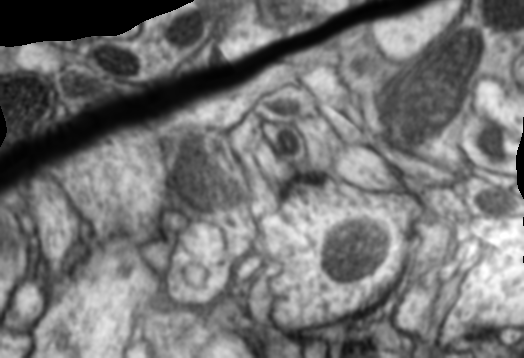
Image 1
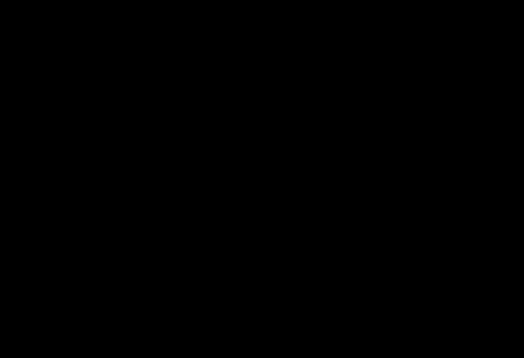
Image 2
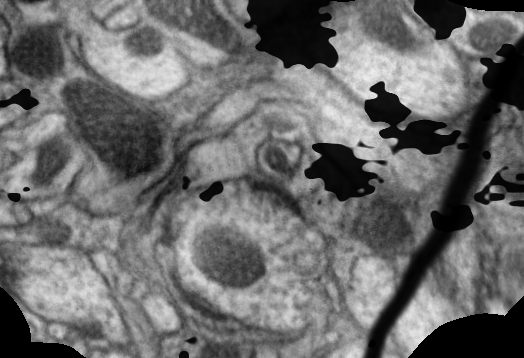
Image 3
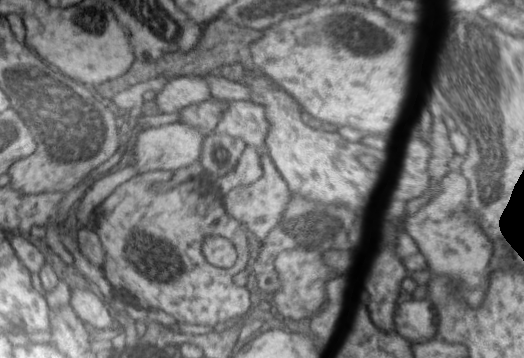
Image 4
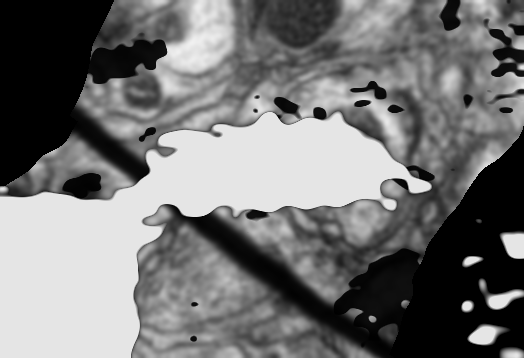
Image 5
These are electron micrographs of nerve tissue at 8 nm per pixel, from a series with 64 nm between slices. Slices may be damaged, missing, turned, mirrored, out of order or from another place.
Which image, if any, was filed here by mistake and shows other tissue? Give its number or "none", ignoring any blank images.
none

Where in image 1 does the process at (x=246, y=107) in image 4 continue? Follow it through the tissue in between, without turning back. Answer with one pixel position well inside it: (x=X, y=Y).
(x=288, y=105)

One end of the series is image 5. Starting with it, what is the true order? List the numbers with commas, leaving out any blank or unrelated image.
5, 4, 3, 1

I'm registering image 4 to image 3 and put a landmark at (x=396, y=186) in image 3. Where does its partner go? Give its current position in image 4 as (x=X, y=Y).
(x=329, y=187)

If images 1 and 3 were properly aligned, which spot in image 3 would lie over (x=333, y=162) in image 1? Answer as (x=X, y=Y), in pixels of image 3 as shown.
(x=233, y=162)

